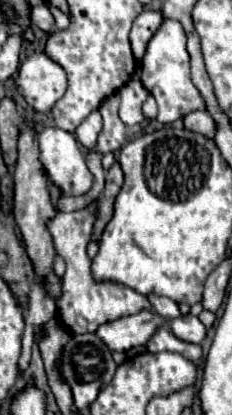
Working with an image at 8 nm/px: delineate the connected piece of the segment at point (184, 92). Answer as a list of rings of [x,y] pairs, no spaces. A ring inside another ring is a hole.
[[[164,20],[158,34],[152,36],[142,58],[142,84],[154,94],[158,102],[160,124],[172,124],[195,110],[201,110],[201,95],[190,80],[189,54],[186,52],[187,38],[176,20]]]

